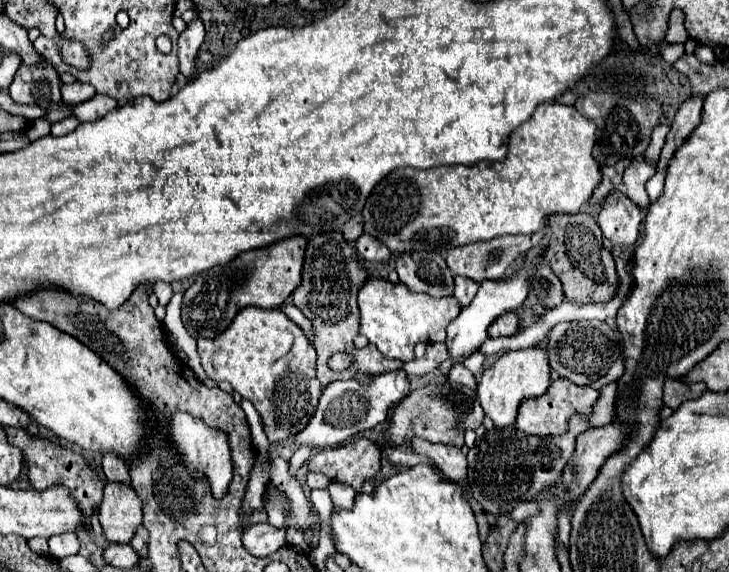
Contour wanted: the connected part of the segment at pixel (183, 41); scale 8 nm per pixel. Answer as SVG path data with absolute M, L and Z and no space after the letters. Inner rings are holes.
M195 17L191 23L187 23L187 29L179 33L179 71L189 79L195 73L195 53L199 51L201 43L205 39L205 25L201 17Z

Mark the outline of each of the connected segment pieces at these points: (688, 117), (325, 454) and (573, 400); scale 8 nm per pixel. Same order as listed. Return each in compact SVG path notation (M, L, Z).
M689 97L681 109L677 111L673 123L671 123L671 131L669 137L661 149L659 161L657 161L657 171L665 171L669 161L673 159L675 151L685 143L685 139L689 137L689 133L693 133L693 129L699 125L701 121L701 107L703 107L703 99L701 97Z
M355 437L343 445L333 445L333 449L321 449L309 459L309 471L325 473L331 481L347 483L355 491L359 491L369 477L375 477L379 467L381 451L365 437Z
M557 379L549 385L547 393L543 393L541 397L533 397L533 399L525 399L521 405L519 405L519 413L517 413L517 421L515 421L515 427L523 433L529 433L529 435L541 435L541 437L547 437L547 435L555 435L555 433L565 433L567 429L567 423L569 423L569 417L573 417L575 413L581 413L581 415L589 415L593 411L593 403L597 401L599 393L591 387L579 387L575 383L571 383L569 379Z

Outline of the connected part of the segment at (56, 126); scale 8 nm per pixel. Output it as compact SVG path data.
M69 117L69 119L63 119L63 121L59 121L59 123L53 123L51 135L55 135L55 137L59 137L59 135L67 135L67 133L71 133L75 127L77 127L77 119Z

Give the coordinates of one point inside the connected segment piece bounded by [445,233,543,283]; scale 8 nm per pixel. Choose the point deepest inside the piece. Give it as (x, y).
(483, 260)

